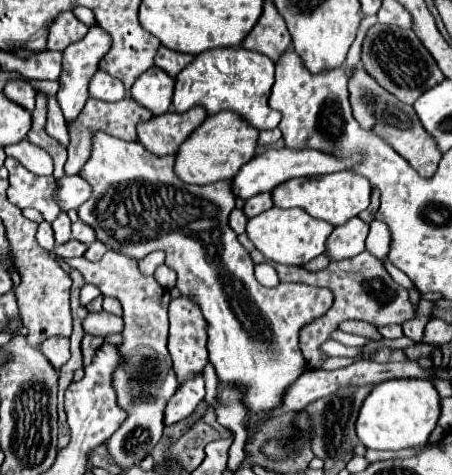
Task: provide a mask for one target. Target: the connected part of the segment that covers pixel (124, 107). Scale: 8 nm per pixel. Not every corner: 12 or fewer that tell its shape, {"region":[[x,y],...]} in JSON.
{"region":[[130,96],[88,98],[68,122],[66,174],[80,174],[95,132],[136,142],[152,112]]}

